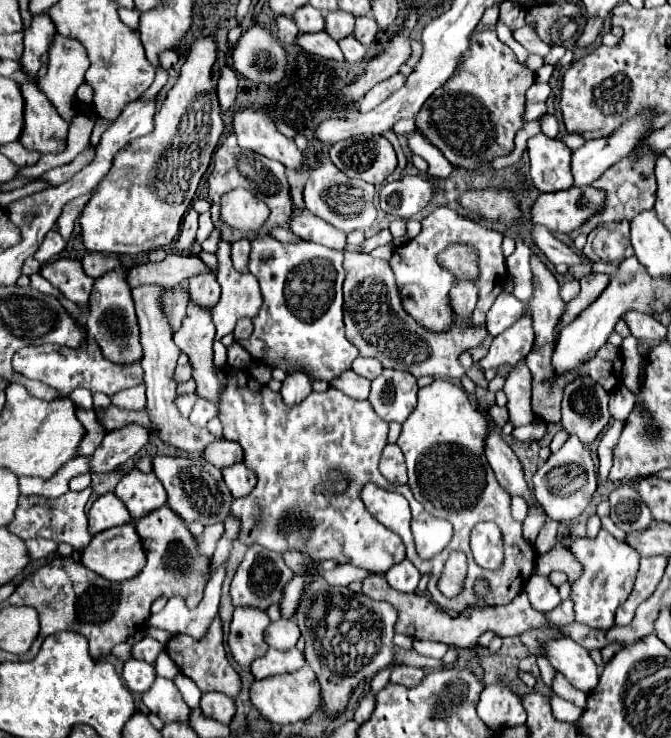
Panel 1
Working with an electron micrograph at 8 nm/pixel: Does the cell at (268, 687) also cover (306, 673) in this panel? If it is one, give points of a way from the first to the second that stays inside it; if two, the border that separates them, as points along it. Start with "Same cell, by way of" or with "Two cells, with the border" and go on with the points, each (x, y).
Same cell, by way of (288, 681)

